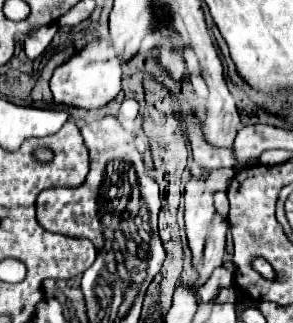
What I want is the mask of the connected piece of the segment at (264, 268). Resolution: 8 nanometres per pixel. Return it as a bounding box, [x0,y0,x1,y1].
[251,256,277,280]

